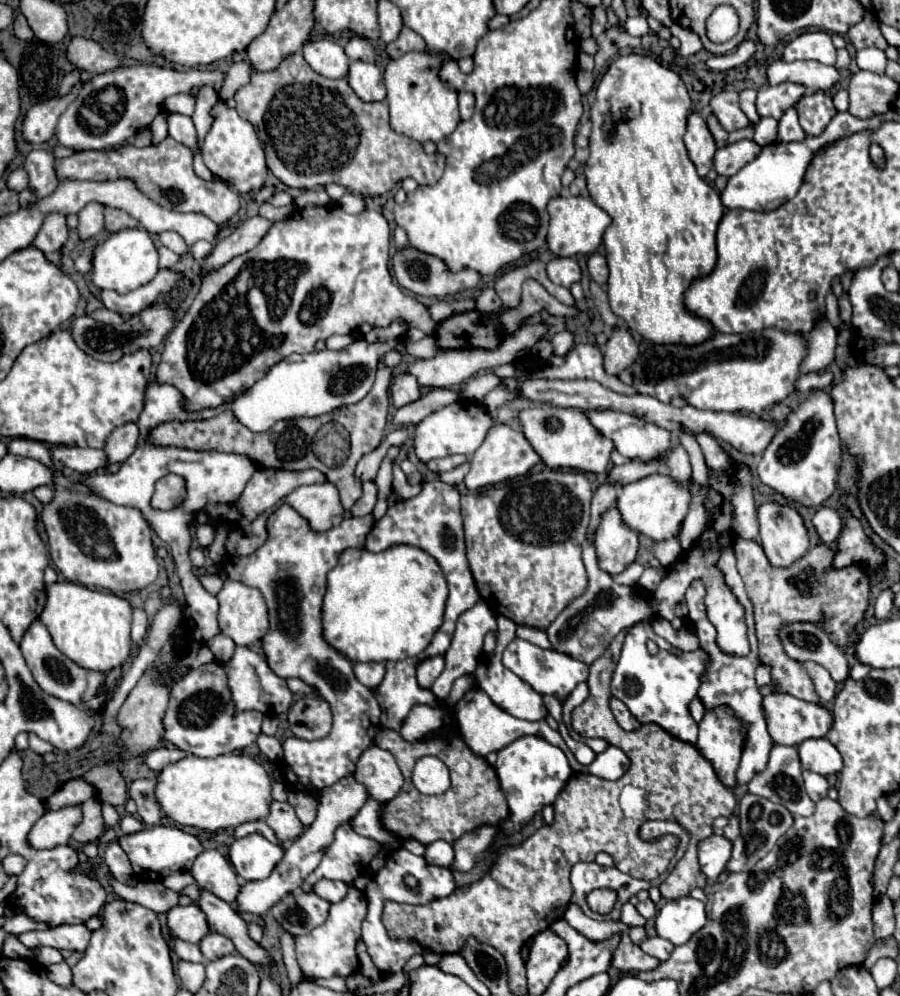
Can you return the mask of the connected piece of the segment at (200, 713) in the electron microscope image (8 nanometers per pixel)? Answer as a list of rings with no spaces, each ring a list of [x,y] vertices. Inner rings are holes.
[[[210,662],[190,670],[182,680],[176,682],[176,686],[172,686],[170,702],[162,720],[164,740],[194,756],[216,758],[220,754],[230,754],[254,744],[260,734],[262,718],[264,714],[256,710],[234,714],[234,704],[226,686],[226,674],[220,662]]]

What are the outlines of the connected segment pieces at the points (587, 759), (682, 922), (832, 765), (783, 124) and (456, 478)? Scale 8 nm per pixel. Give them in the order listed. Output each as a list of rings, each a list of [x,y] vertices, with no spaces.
[[[560,724],[558,732],[560,732],[560,736],[564,738],[564,742],[568,744],[568,748],[572,750],[572,754],[576,756],[576,760],[578,760],[580,764],[586,764],[586,766],[588,766],[588,764],[596,758],[596,754],[594,754],[584,742],[576,742],[576,740],[572,740],[572,738],[568,736],[568,730],[564,728],[564,724]]]
[[[692,896],[670,900],[656,914],[658,936],[670,940],[676,946],[688,942],[690,936],[698,932],[704,924],[706,924],[704,902],[694,900]]]
[[[826,738],[804,740],[798,746],[798,750],[800,750],[802,768],[806,770],[818,772],[822,776],[838,774],[842,770],[842,756]]]
[[[788,108],[784,116],[778,120],[778,142],[794,142],[804,140],[806,134],[798,124],[798,114],[794,108]]]
[[[462,464],[462,466],[458,466],[458,468],[450,470],[450,472],[440,472],[440,474],[438,474],[438,480],[456,486],[456,484],[460,484],[460,482],[464,480],[464,476],[468,474],[468,470],[470,470],[470,466],[468,466],[468,464]]]

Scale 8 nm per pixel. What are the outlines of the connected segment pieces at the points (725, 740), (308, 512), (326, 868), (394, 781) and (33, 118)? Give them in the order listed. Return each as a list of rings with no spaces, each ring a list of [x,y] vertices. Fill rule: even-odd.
[[[720,706],[708,710],[698,726],[700,726],[700,734],[696,742],[698,750],[704,754],[704,758],[712,762],[724,786],[734,790],[736,786],[734,772],[740,762],[746,724],[740,718],[736,720],[730,708]]]
[[[332,482],[300,486],[290,492],[290,506],[308,520],[312,530],[324,532],[334,526],[334,496],[336,496],[336,526],[344,520],[344,508],[338,490]]]
[[[350,824],[338,826],[334,842],[324,852],[320,866],[306,880],[326,876],[328,880],[344,880],[346,884],[352,884],[378,852],[380,844],[376,840],[356,834]]]
[[[374,744],[364,750],[360,760],[356,762],[354,778],[366,786],[372,800],[378,800],[382,804],[392,800],[404,784],[402,772],[394,756]]]
[[[74,84],[68,94],[54,96],[48,102],[32,106],[28,110],[24,122],[22,122],[22,134],[24,134],[24,138],[28,142],[32,142],[32,144],[42,144],[42,142],[50,140],[54,136],[56,122],[58,122],[60,114],[68,108],[68,104],[72,102],[72,98],[76,98],[76,94],[80,92],[80,86],[82,84]]]

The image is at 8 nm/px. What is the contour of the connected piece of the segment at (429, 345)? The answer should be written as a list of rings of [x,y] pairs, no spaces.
[[[426,336],[426,338],[418,340],[418,342],[406,342],[404,344],[404,352],[414,356],[414,358],[434,358],[438,352],[444,352],[444,350],[436,348],[434,338]]]

